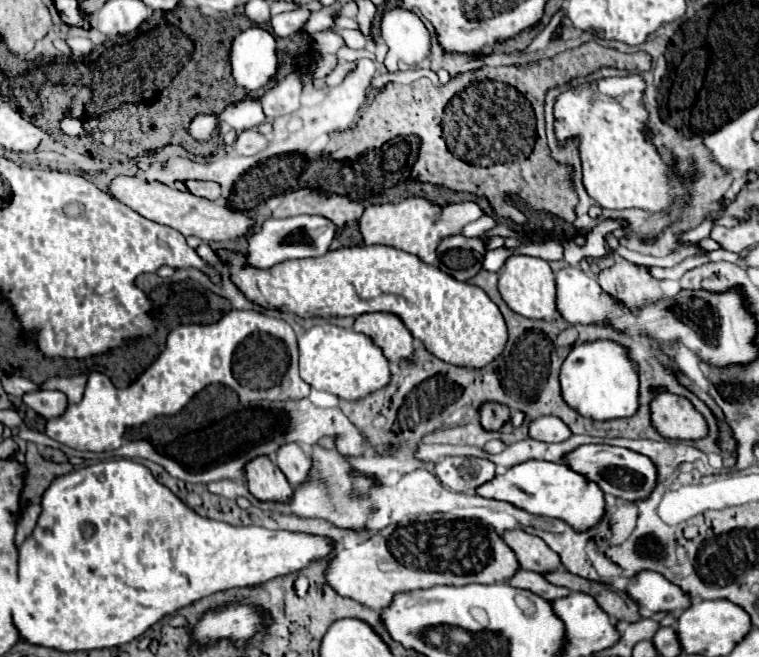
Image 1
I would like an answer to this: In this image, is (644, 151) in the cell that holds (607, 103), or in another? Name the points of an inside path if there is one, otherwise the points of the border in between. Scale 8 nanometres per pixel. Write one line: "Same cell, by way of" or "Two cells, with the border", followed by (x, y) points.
Same cell, by way of (629, 145)

